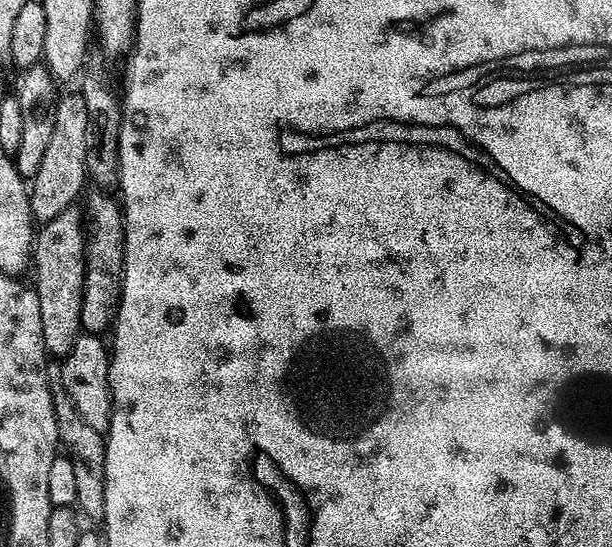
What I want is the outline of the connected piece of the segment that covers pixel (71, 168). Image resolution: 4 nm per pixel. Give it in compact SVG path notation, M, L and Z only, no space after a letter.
M79 90L67 94L62 93L54 106L55 127L51 136L50 147L43 156L43 163L39 166L31 182L29 204L33 216L40 223L49 222L60 212L70 209L72 202L87 184L86 172L87 156L87 104Z

